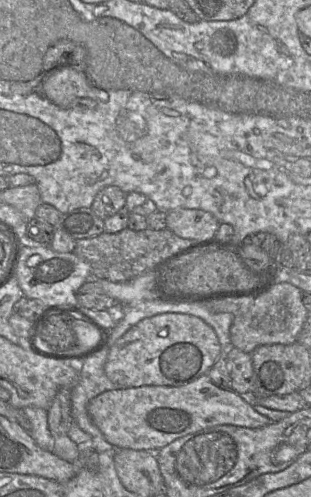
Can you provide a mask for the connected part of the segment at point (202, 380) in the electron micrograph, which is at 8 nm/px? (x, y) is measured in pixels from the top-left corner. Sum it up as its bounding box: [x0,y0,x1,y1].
[87,374,273,452]

